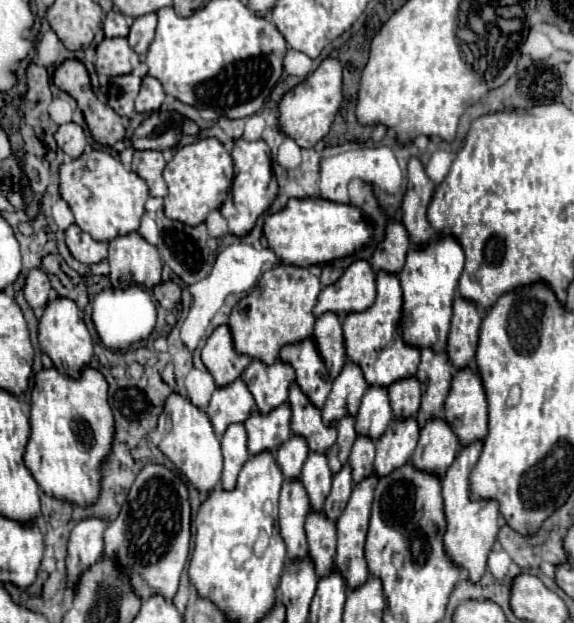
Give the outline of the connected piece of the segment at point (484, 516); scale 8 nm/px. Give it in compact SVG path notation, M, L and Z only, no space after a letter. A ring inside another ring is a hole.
M480 441L462 447L452 467L442 477L442 499L446 513L446 533L444 533L446 555L450 557L450 561L454 561L454 565L458 565L458 569L464 569L468 573L472 583L478 583L486 571L486 557L496 541L498 517L500 517L496 501L470 501L468 477L476 465L480 449L482 449Z

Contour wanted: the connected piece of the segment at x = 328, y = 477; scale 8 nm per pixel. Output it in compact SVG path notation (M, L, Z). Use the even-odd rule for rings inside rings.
M310 453L304 463L300 481L302 481L302 485L306 485L306 493L310 497L310 507L314 511L322 511L322 505L330 493L330 481L332 481L332 473L330 473L326 455Z

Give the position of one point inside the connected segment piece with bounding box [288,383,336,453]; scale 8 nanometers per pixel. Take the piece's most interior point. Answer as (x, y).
(306, 419)

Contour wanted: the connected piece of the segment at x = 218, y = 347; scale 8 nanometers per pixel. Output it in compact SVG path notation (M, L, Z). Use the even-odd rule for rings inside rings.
M226 325L218 327L206 341L202 349L202 361L210 375L218 385L230 385L234 377L242 377L246 365L250 365L250 357L238 355L232 347L232 333Z

